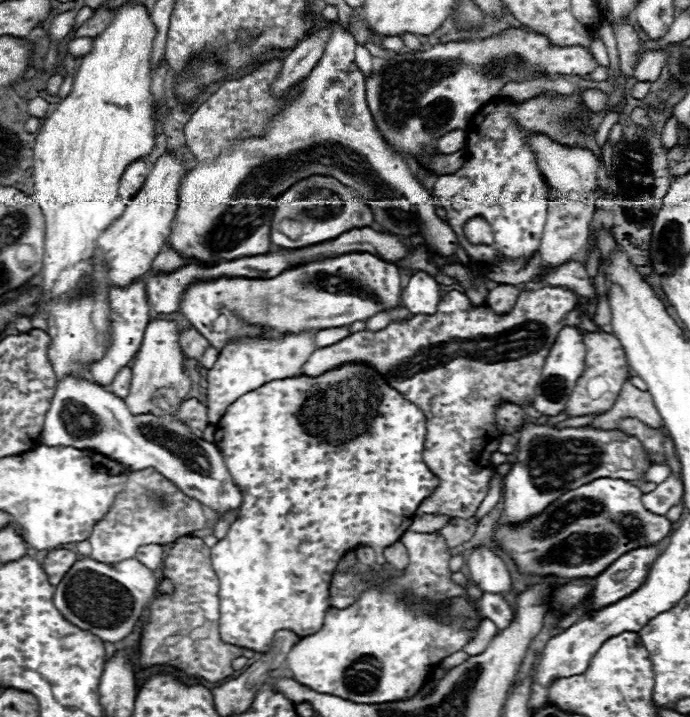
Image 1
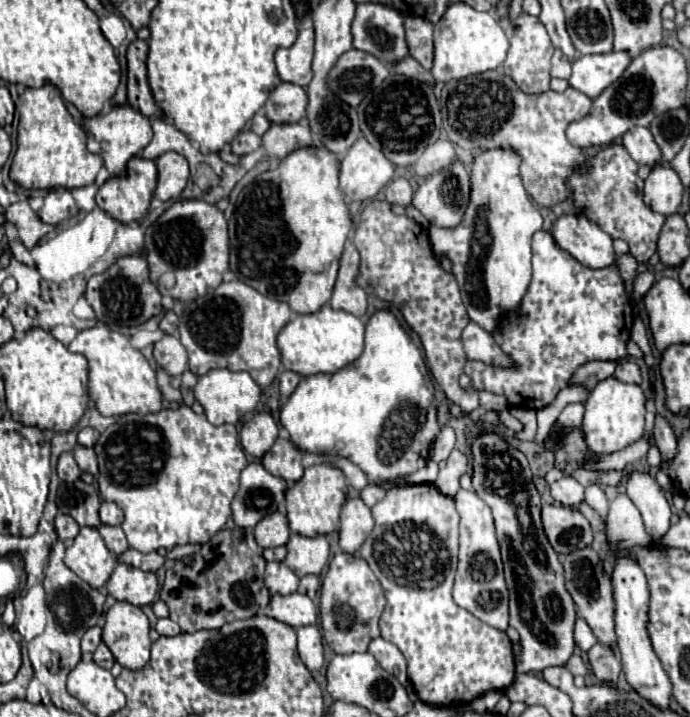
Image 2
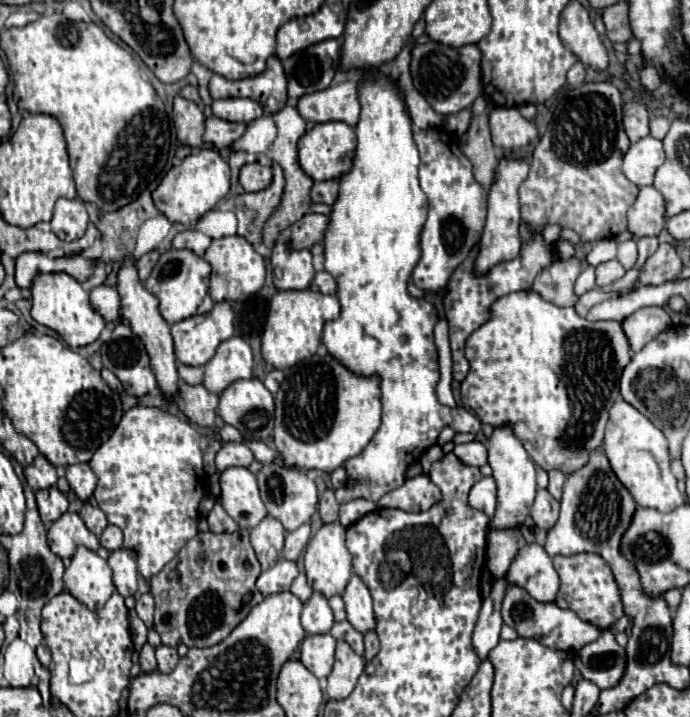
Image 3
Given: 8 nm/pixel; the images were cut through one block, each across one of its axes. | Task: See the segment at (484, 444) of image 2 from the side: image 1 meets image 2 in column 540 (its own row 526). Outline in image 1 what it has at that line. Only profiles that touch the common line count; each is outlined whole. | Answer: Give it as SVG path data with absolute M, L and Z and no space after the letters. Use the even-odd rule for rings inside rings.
M598 478L562 494L528 524L520 528L498 528L496 544L508 550L518 568L526 574L594 578L622 556L622 546L626 546L626 552L636 546L656 546L670 534L670 530L672 526L666 516L652 514L644 508L638 486L626 480Z

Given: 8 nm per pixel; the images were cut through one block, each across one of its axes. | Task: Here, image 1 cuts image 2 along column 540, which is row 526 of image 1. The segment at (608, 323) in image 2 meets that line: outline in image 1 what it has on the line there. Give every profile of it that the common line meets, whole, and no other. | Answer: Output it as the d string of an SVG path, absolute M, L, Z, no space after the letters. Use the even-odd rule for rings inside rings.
M346 364L346 366L330 370L322 376L316 376L316 378L296 376L296 378L272 380L272 382L240 396L226 410L226 414L216 424L214 444L222 452L228 472L232 474L232 480L236 482L236 486L242 492L242 506L238 510L238 518L234 520L234 524L228 530L228 536L210 548L212 566L214 566L214 572L220 580L220 638L224 642L234 644L234 646L244 646L254 652L268 652L274 632L278 632L282 628L290 628L298 636L310 636L320 630L324 616L326 616L328 608L332 606L328 590L330 590L330 578L332 578L340 558L348 550L354 550L360 544L364 544L364 546L372 546L379 564L385 563L382 555L384 548L394 544L396 540L400 540L400 536L412 524L418 504L438 488L438 478L430 472L430 468L422 460L424 436L426 436L426 420L424 420L422 410L416 404L402 398L400 392L390 388L388 382L366 364Z

